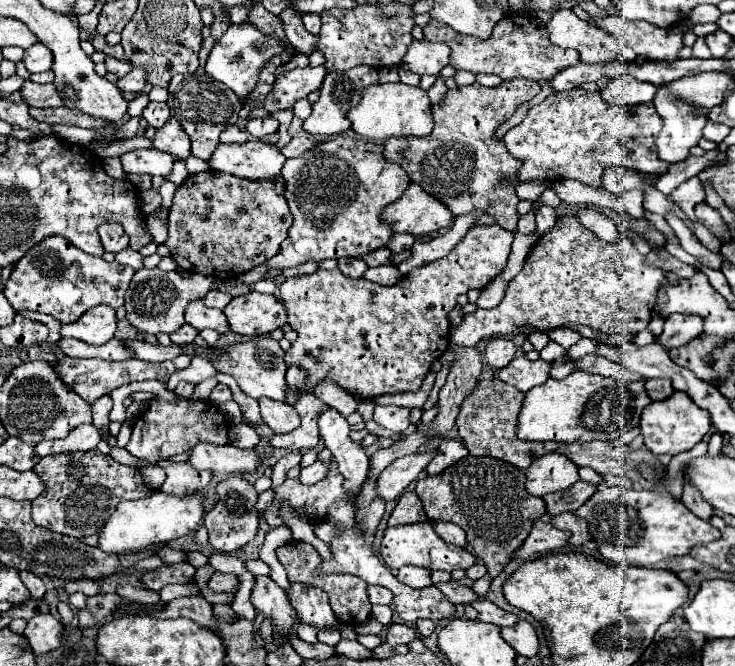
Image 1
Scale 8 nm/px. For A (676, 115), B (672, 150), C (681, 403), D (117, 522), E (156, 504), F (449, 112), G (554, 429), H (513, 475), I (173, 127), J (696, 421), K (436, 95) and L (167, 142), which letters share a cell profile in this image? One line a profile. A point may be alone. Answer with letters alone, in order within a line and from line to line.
A B
C J
D E
F
G
H
I L
K

